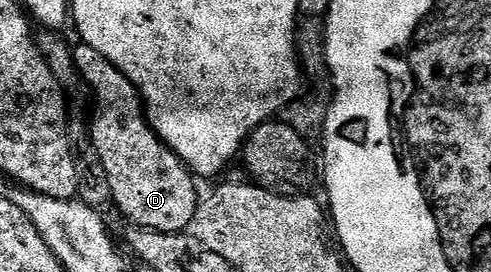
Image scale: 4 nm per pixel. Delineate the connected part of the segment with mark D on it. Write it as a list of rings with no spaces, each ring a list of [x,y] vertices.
[[[79,44],[74,63],[79,70],[82,68],[83,79],[90,84],[92,101],[102,101],[106,113],[110,113],[110,117],[92,117],[89,131],[111,183],[113,208],[118,208],[131,226],[140,229],[157,233],[187,232],[200,204],[199,182],[159,137],[155,141],[142,141],[142,133],[146,133],[142,124],[147,120],[144,105],[134,105],[138,90],[126,85],[120,87],[119,70],[92,47]]]

